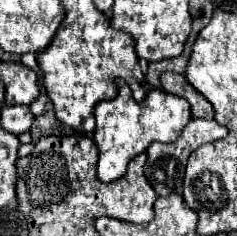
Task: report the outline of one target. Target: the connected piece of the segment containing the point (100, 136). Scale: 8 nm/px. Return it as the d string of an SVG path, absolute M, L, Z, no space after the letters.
M116 79L115 82L119 88L117 97L111 101L101 101L95 107L97 129L93 133L93 139L99 147L97 175L103 183L123 177L129 161L137 153L143 153L151 141L163 141L163 143L175 141L181 135L183 127L191 121L191 107L187 99L165 93L163 89L149 89L145 99L137 103L124 80Z

